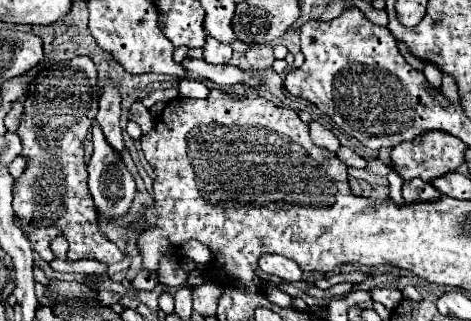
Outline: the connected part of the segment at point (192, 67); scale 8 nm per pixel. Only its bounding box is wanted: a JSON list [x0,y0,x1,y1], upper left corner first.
[182,58,260,86]

